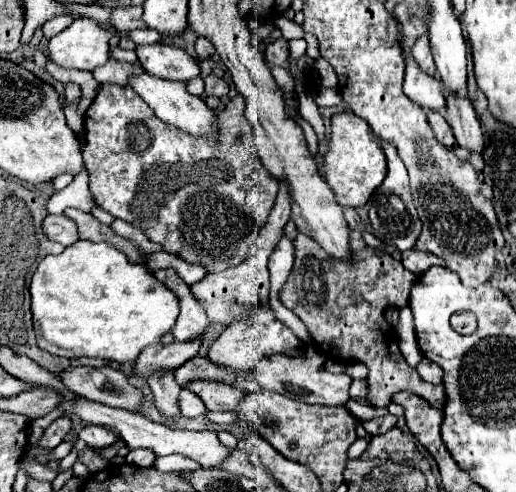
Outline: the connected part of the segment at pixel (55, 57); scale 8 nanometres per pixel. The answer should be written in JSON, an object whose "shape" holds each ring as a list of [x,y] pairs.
{"shape":[[[75,18],[67,30],[51,38],[49,58],[63,68],[91,72],[107,62],[111,38],[113,32],[105,24],[93,18]]]}

